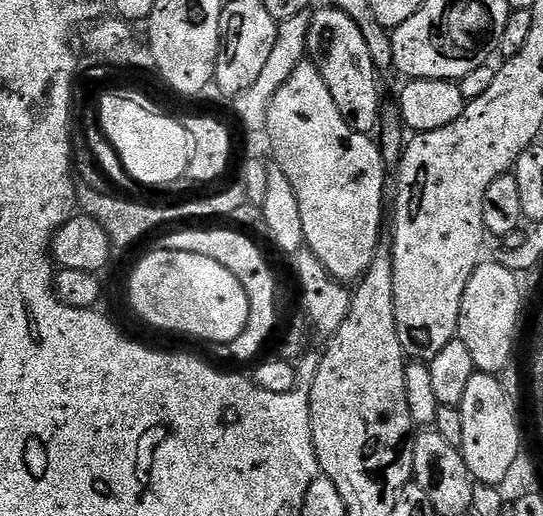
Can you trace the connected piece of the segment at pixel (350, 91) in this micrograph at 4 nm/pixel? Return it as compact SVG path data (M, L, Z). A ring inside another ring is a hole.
M331 6L318 8L312 12L307 55L322 74L330 90L330 98L334 98L334 106L338 106L342 118L346 118L354 130L365 134L375 133L380 127L382 115L381 77L374 66L374 58L370 58L370 46L366 46L366 38L354 18Z

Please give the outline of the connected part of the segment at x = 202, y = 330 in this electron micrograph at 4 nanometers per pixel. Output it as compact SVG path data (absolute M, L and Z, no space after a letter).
M165 248L155 251L137 262L128 280L128 296L132 299L132 308L146 323L156 328L165 328L168 332L185 332L188 336L209 340L217 346L229 344L238 338L238 334L242 334L242 330L246 330L246 322L250 318L250 302L246 298L246 290L242 290L242 282L238 282L238 278L234 278L226 266L202 254L171 252Z

